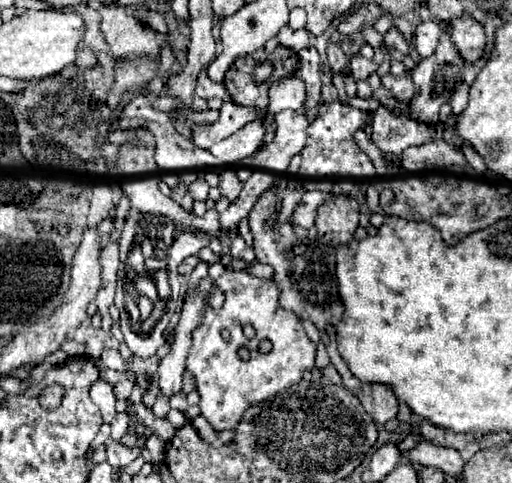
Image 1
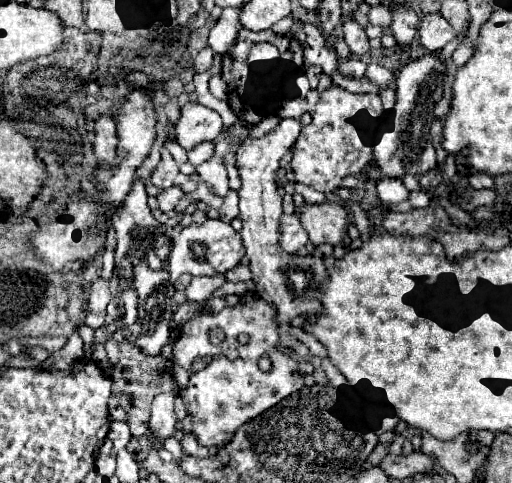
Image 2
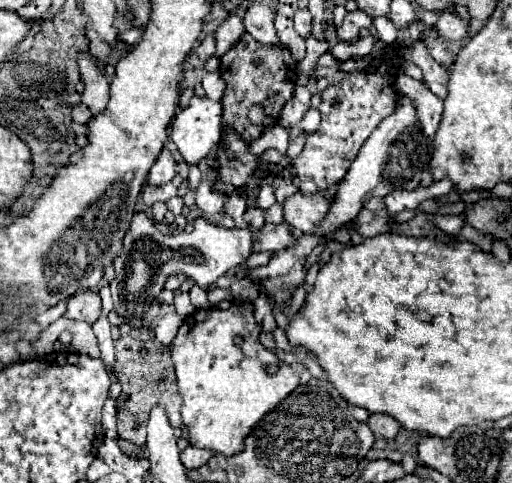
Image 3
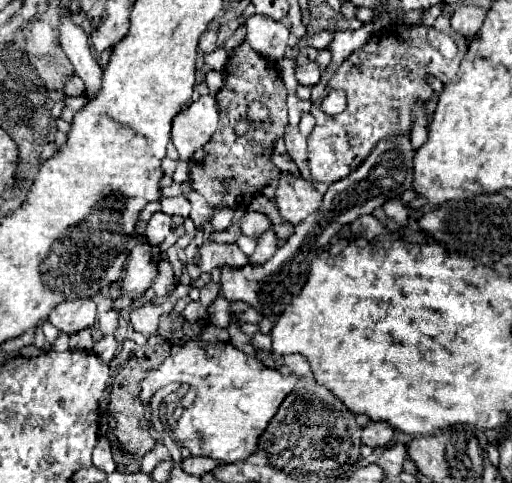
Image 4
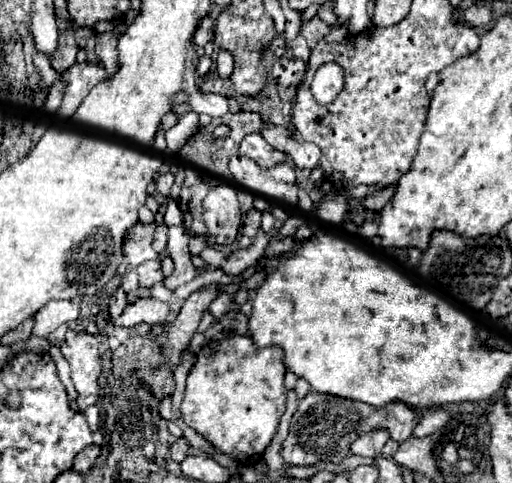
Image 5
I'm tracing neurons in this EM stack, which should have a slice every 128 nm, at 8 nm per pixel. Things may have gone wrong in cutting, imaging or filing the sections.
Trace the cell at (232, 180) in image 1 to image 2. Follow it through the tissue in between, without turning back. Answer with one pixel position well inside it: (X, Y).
(202, 194)

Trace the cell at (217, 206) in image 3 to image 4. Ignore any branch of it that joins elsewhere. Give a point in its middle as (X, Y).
(201, 211)

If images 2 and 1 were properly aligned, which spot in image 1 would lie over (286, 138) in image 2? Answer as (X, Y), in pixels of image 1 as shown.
(286, 152)

